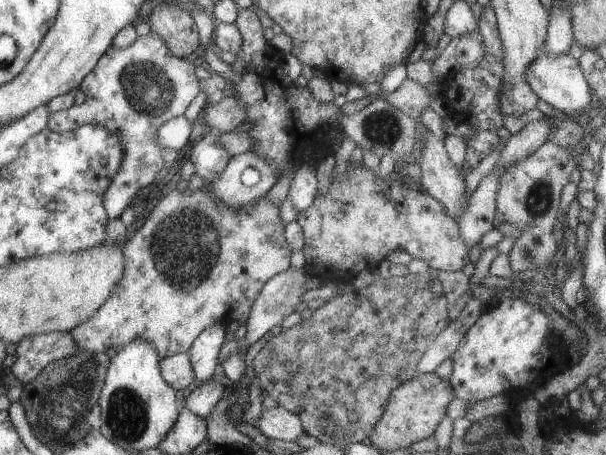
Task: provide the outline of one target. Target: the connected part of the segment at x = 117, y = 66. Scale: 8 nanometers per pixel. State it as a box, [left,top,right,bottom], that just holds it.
[47,31,199,219]

